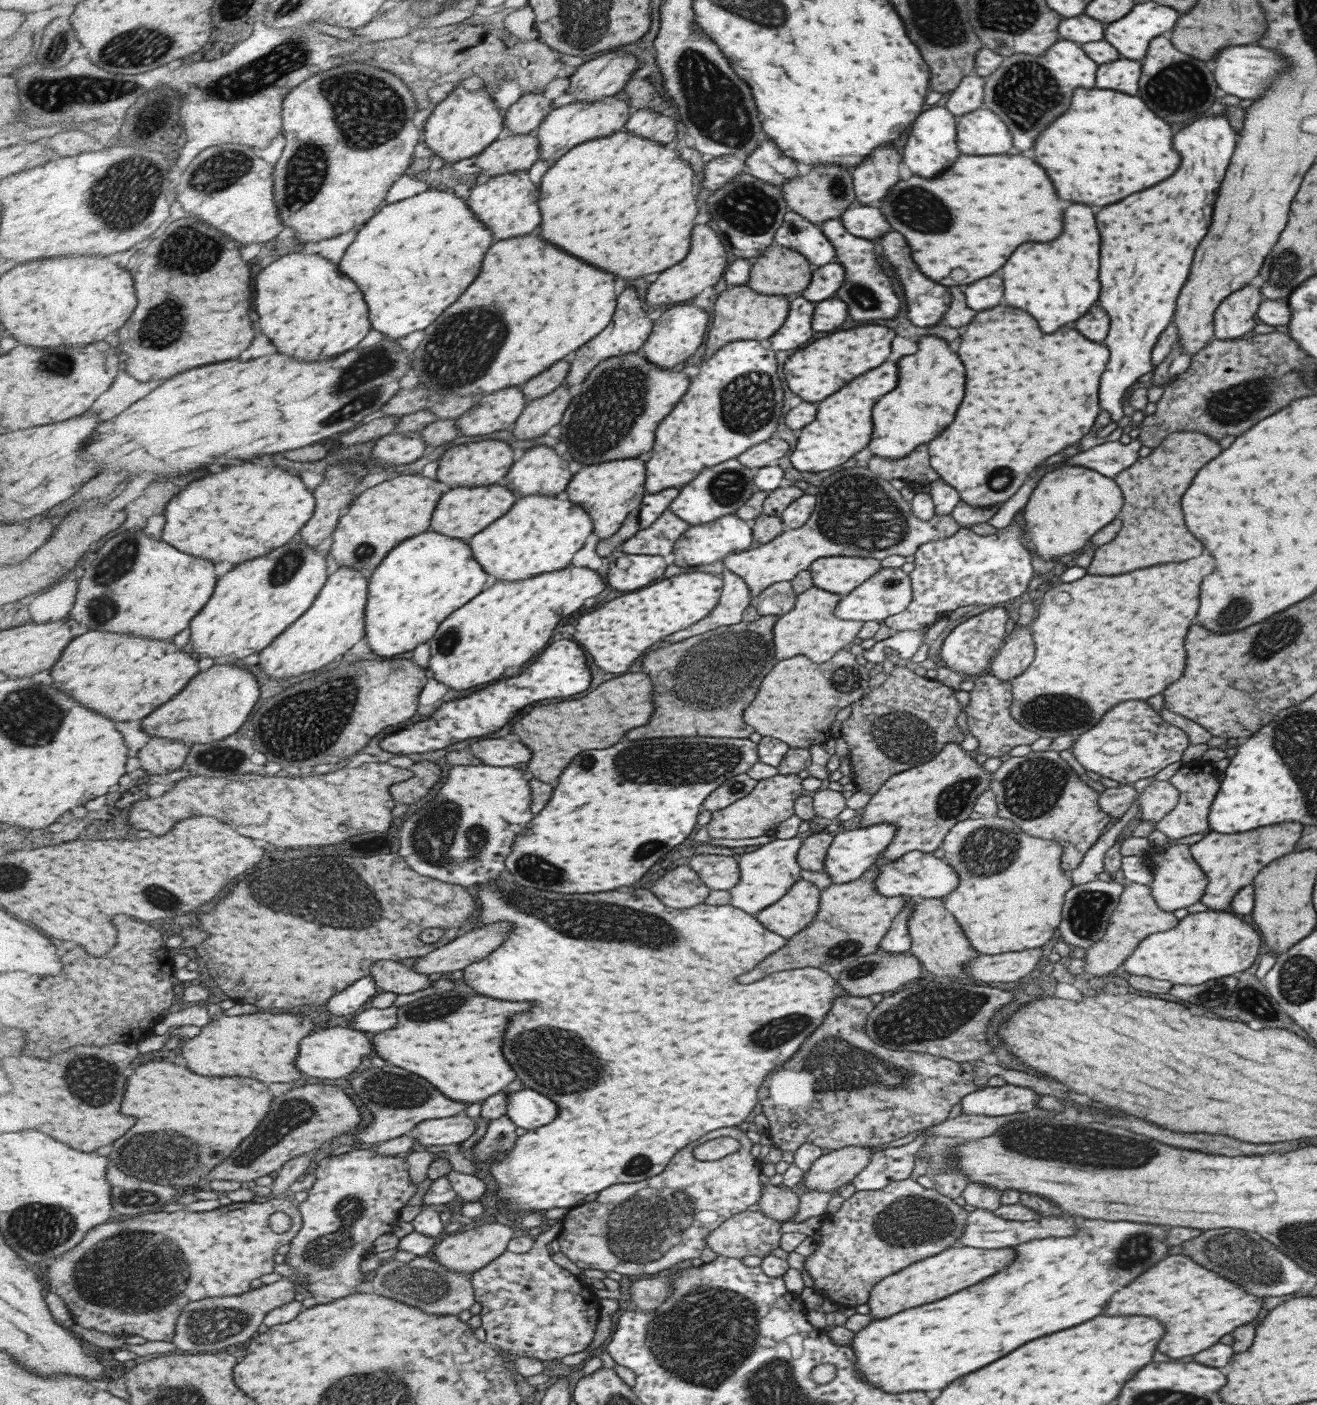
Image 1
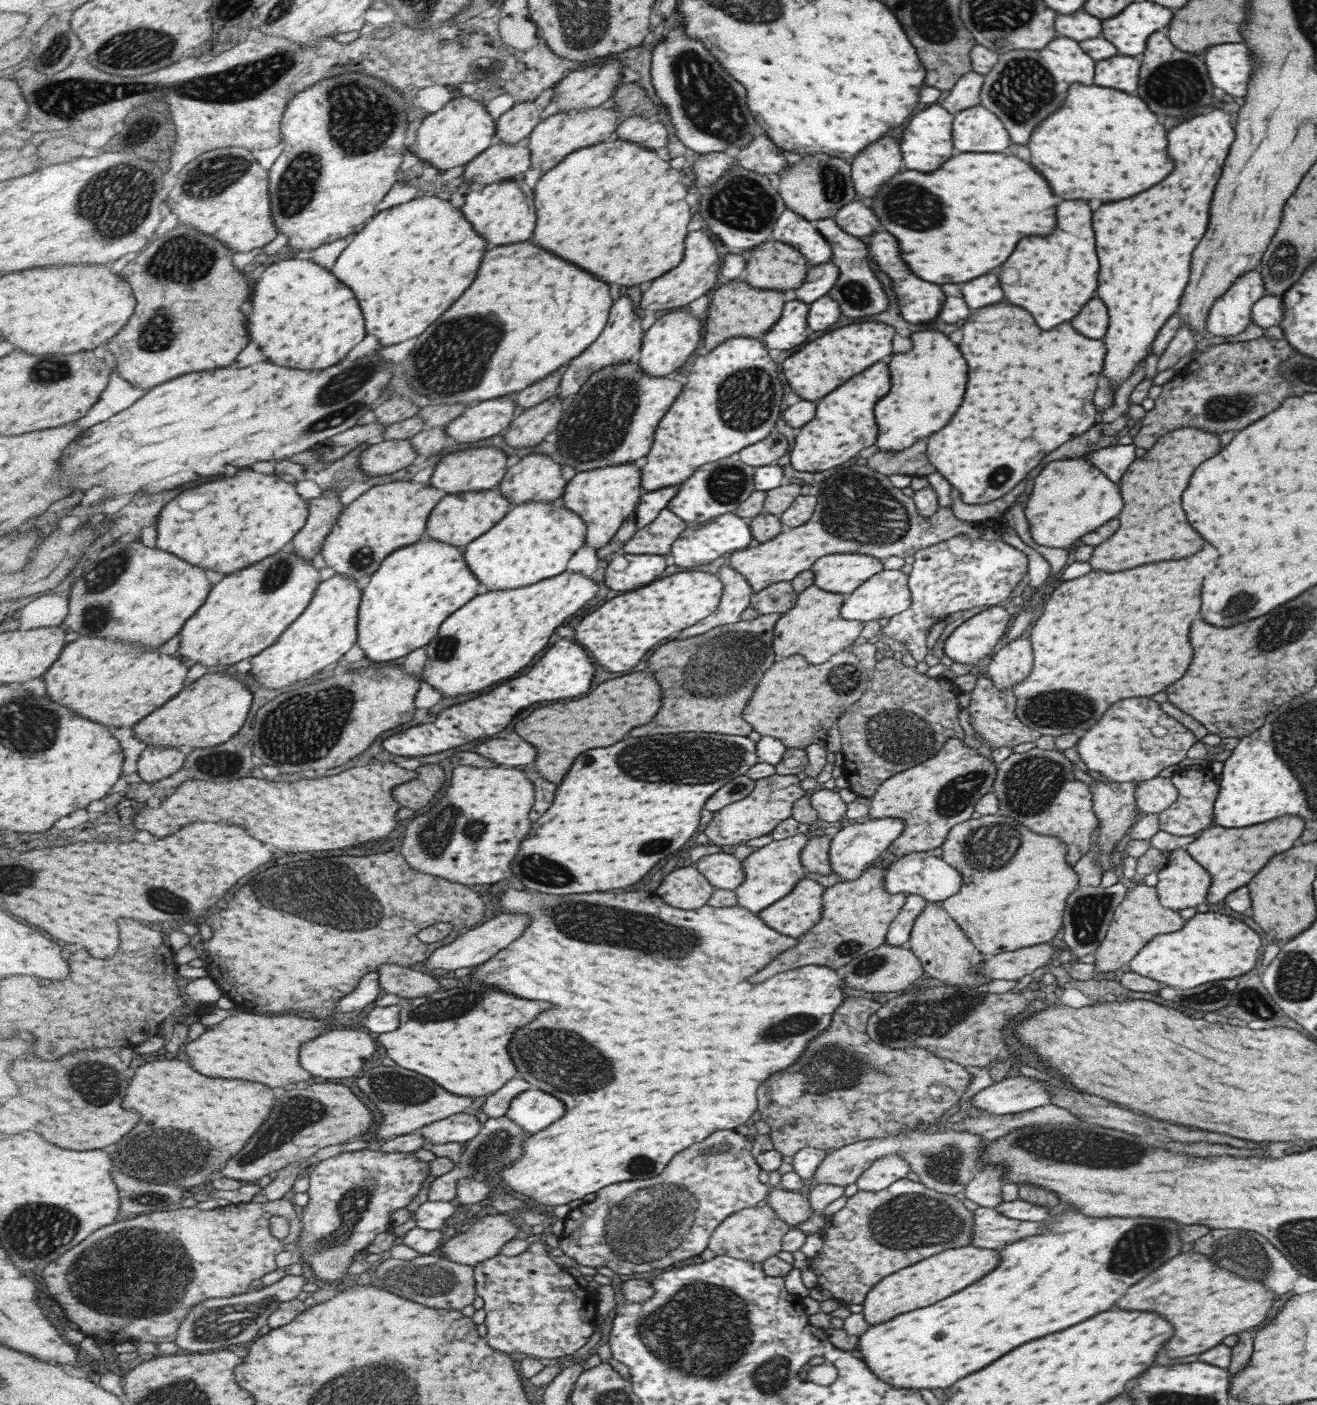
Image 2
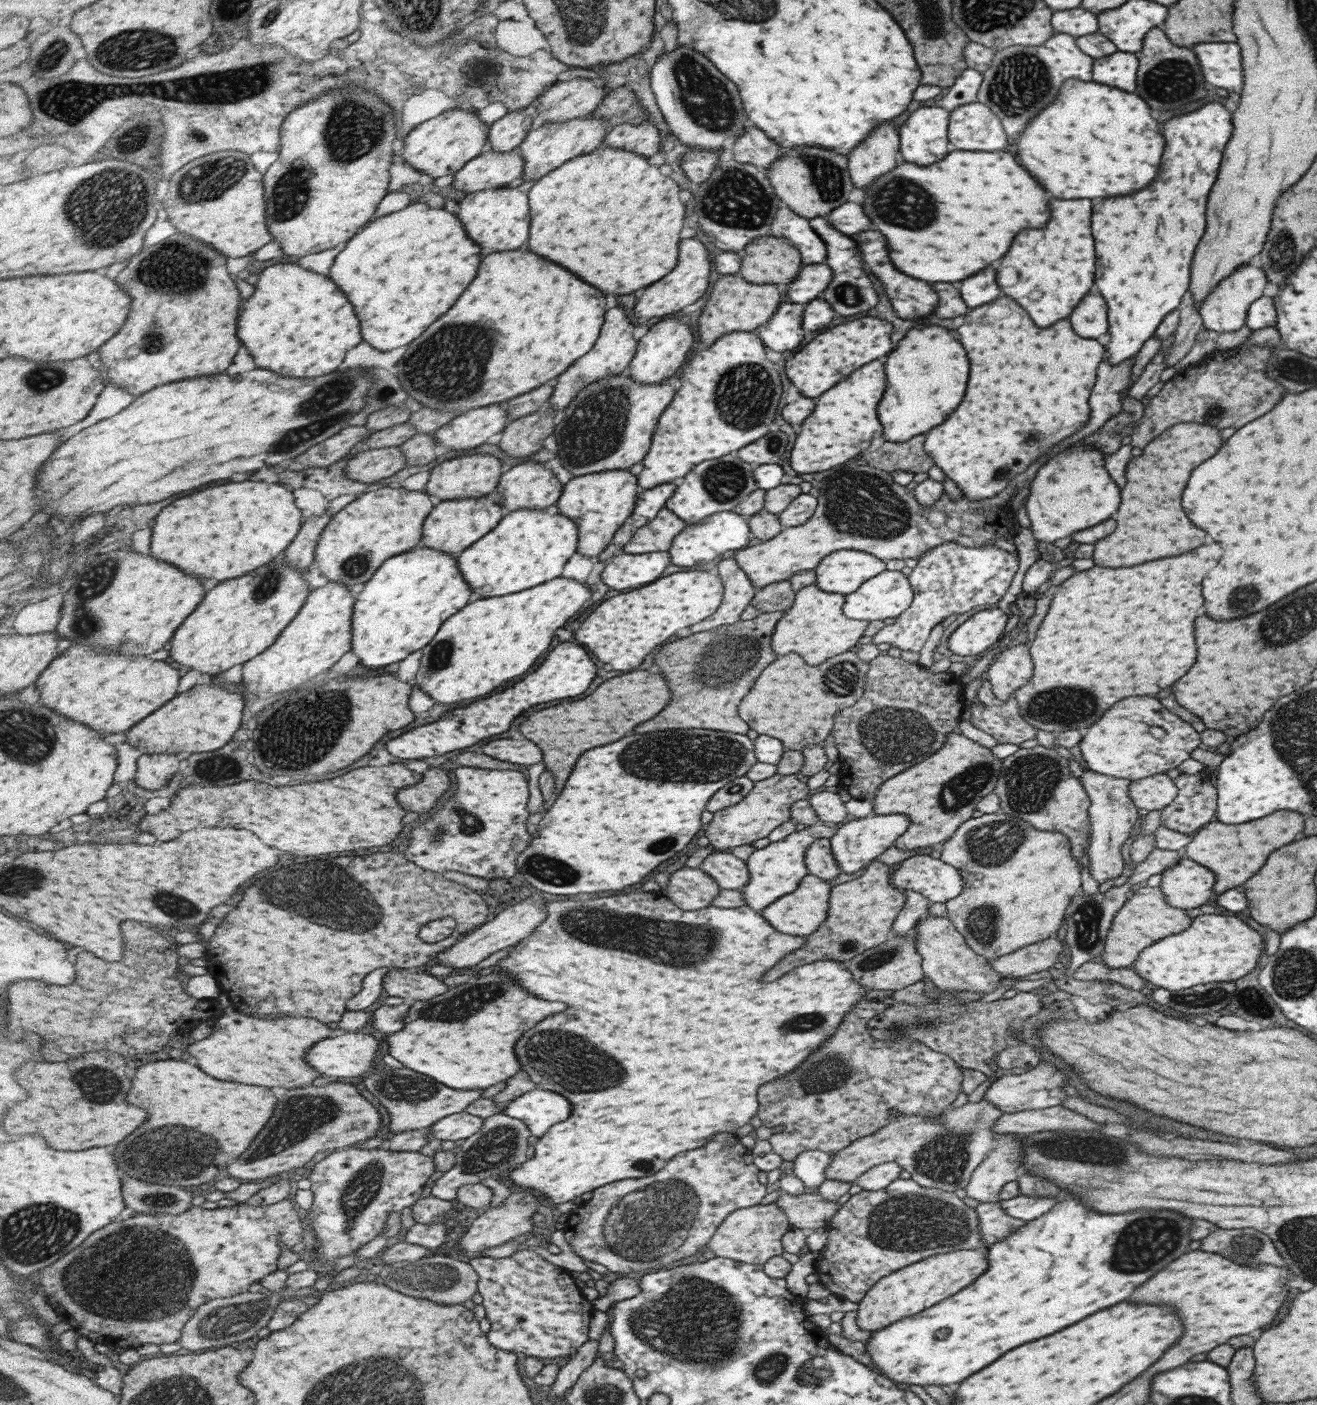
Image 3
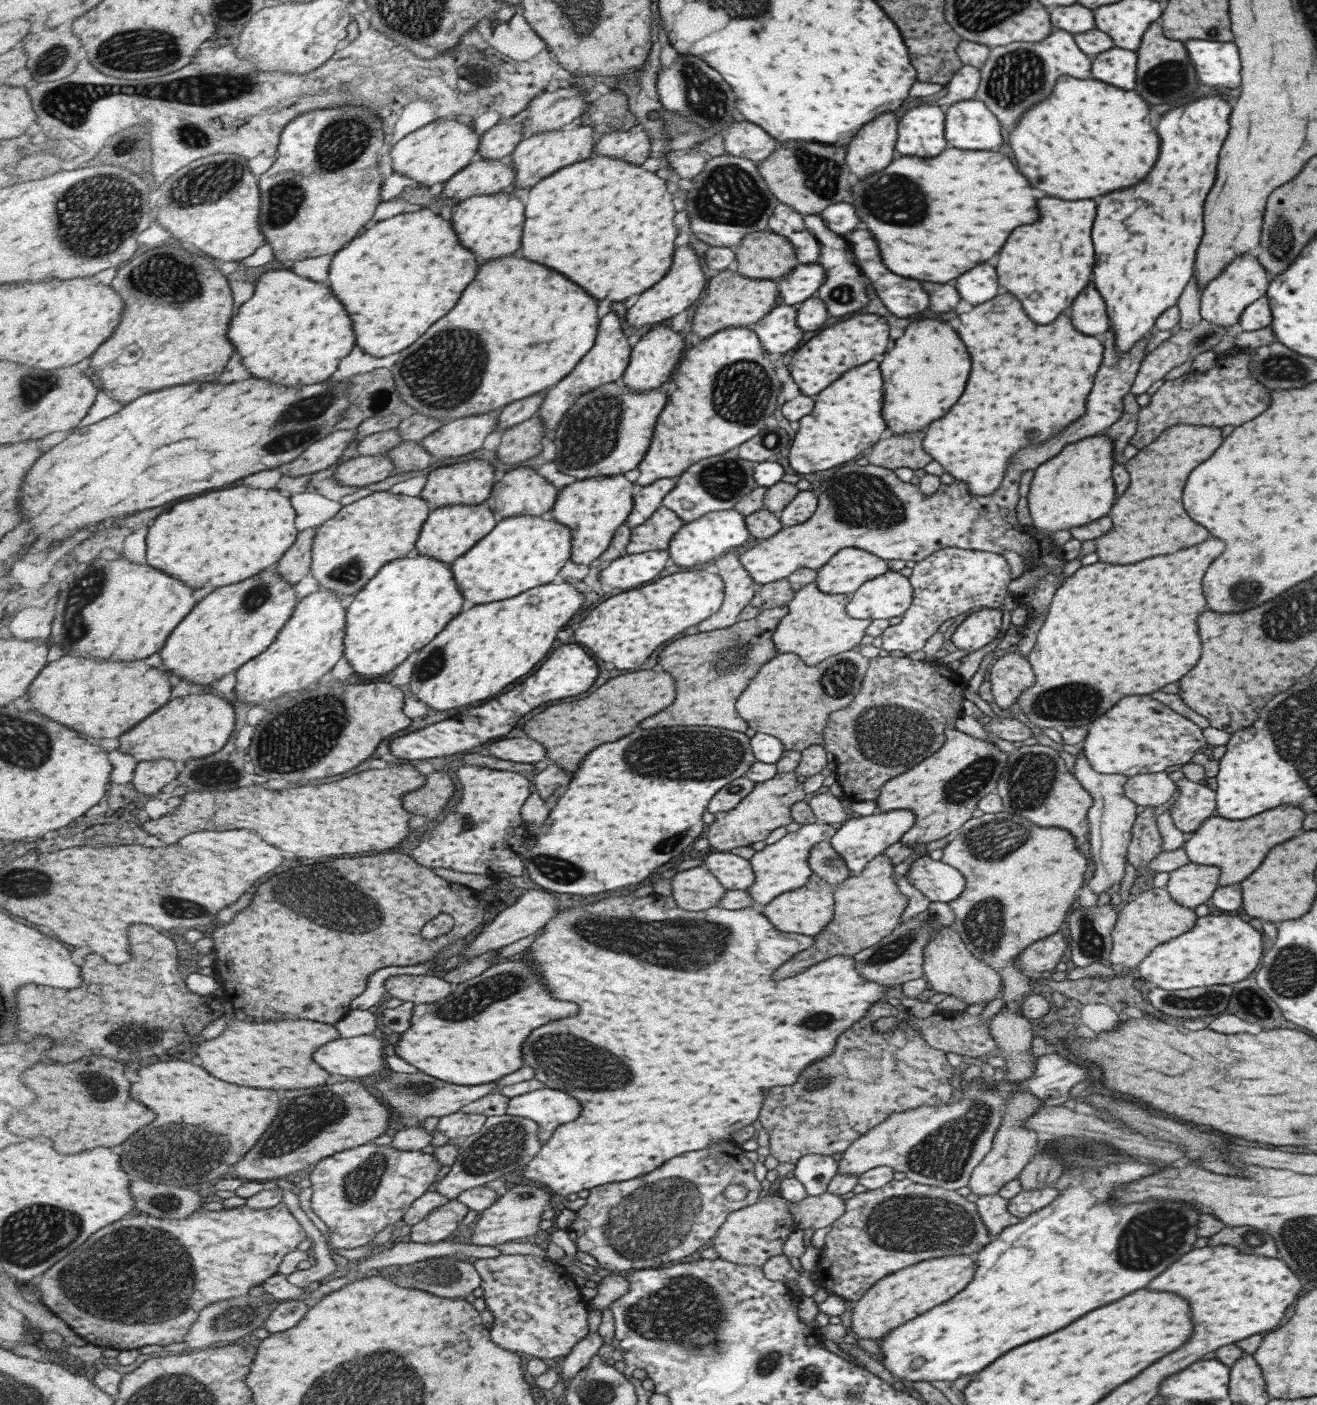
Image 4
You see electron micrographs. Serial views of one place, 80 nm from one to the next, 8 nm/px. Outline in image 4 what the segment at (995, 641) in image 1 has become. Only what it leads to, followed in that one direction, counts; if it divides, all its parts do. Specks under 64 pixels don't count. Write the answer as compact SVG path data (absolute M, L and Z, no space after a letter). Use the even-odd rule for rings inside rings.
M984 607L957 625L950 639L959 650L979 650L995 638L1000 624L1001 611Z

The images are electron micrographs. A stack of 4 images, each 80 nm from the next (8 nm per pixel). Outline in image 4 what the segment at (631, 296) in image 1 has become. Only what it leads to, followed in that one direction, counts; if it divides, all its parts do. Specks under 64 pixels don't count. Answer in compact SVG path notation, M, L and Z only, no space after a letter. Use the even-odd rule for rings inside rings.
M613 312L607 313L600 320L600 333L597 336L596 346L592 348L592 353L584 357L576 366L576 369L547 394L541 408L538 410L537 415L544 420L546 430L549 432L555 431L569 409L583 395L610 382L619 381L631 362L632 354L633 347L629 344L629 338L623 332L621 318Z

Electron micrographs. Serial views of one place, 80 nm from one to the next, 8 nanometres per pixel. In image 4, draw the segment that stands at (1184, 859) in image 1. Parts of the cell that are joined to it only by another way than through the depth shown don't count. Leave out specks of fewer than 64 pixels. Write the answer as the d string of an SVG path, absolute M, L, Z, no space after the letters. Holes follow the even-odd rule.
M1187 862L1171 871L1164 889L1179 905L1195 909L1211 898L1218 887L1217 866L1203 866Z

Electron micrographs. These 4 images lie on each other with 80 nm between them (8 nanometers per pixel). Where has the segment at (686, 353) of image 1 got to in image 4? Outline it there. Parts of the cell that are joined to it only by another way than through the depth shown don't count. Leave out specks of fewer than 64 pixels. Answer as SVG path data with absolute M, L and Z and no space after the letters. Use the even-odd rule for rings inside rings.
M659 326L653 328L653 331L642 333L640 341L633 347L631 362L622 377L623 382L635 392L659 389L672 378L672 374L683 362L686 346L683 334L679 330L671 330L670 326Z

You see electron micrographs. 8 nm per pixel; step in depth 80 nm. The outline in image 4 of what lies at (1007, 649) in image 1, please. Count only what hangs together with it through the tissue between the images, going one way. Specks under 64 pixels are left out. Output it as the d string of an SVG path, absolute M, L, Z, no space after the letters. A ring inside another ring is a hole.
M1017 651L999 652L991 662L987 678L992 701L1003 710L1014 705L1020 692L1029 688L1034 681L1029 661Z

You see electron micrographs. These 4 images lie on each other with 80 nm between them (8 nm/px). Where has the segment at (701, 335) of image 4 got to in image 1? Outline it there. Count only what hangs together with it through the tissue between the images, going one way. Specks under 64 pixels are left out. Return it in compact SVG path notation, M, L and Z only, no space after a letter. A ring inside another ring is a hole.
M746 284L741 286L730 286L715 298L715 303L710 307L712 327L709 328L706 357L715 356L720 348L733 342L741 340L769 340L784 325L785 317L788 314L788 302L783 295L764 295L749 288Z

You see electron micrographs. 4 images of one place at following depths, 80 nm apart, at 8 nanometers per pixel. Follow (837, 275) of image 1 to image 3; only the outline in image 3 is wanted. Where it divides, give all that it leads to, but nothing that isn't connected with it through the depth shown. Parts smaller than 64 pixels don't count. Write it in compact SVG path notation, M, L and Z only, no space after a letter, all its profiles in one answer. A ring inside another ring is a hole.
M823 262L819 264L803 264L799 274L786 284L786 296L789 302L804 305L817 299L820 292L829 284L831 269Z

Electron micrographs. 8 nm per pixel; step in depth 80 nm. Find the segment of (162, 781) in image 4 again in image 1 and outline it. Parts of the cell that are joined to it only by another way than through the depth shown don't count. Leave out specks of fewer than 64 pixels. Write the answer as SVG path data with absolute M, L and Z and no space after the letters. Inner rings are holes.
M152 737L138 754L141 767L150 775L171 774L179 770L189 756L186 744L170 738Z

